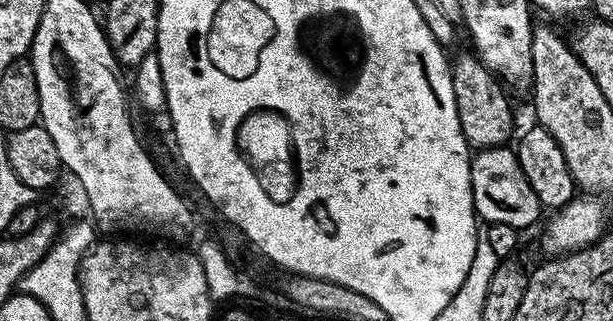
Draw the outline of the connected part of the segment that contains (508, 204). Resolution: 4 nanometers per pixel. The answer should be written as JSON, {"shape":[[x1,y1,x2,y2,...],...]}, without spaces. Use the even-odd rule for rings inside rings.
{"shape":[[512,146,492,147,476,152,472,156,469,168,473,210,486,224,498,223,524,229,543,214,539,197,535,197,535,189,531,189,531,181,527,181,517,160,516,150]]}

